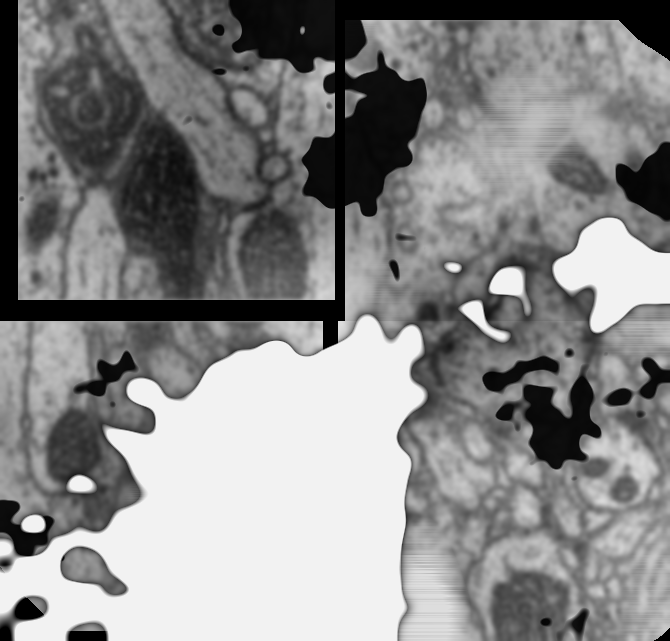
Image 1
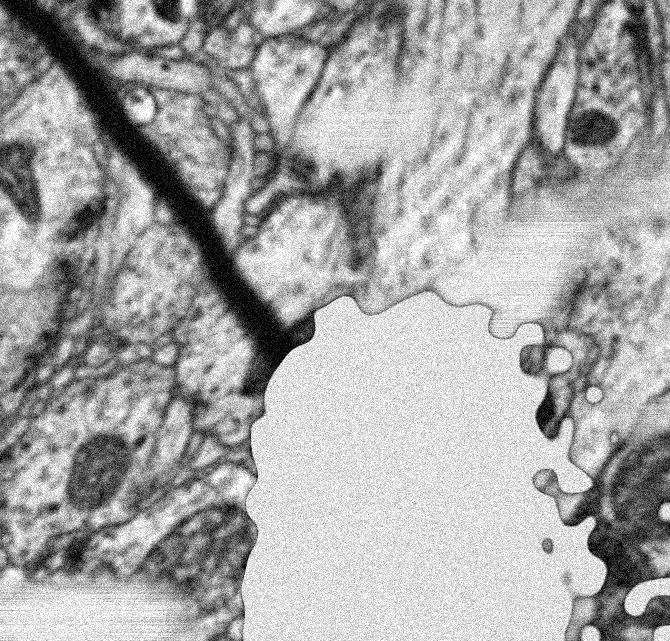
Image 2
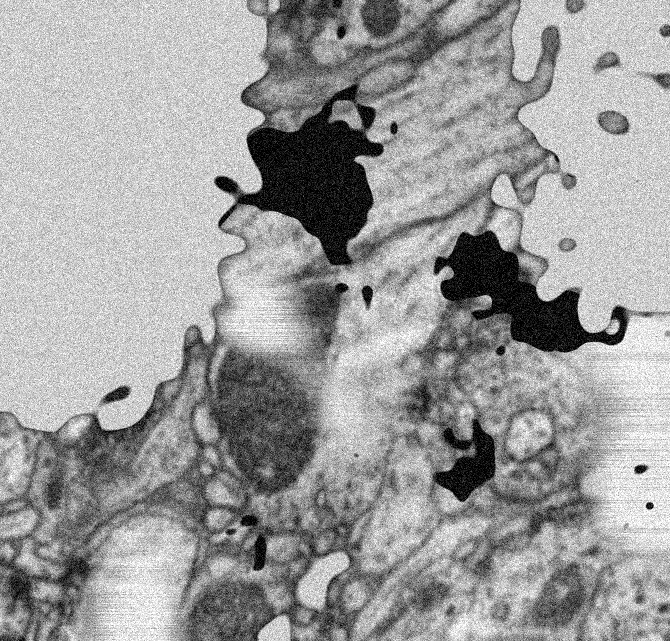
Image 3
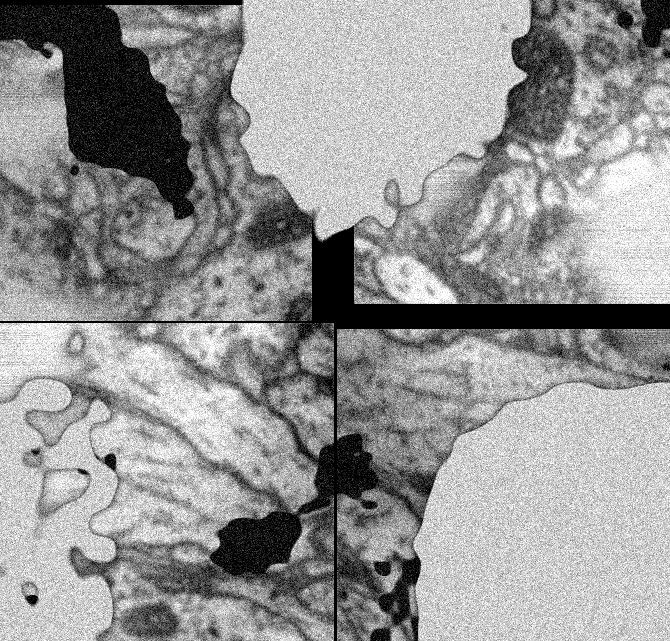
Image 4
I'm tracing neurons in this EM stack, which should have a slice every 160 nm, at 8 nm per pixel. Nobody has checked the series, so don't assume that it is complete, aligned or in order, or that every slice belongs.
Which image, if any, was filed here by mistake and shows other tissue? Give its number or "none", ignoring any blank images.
none

